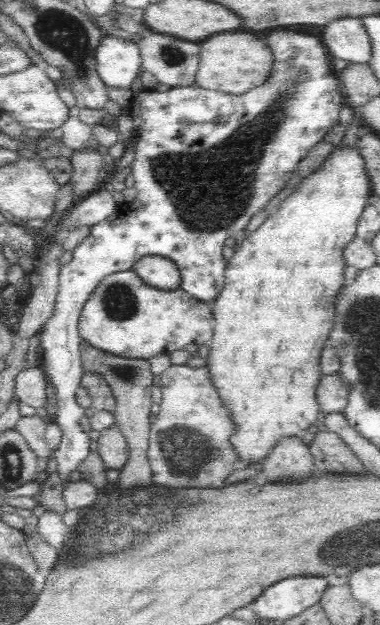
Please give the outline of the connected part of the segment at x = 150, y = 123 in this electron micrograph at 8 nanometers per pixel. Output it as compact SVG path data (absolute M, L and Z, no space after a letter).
M281 30L273 32L267 44L274 59L271 76L267 82L245 94L225 94L195 84L165 92L138 88L131 98L128 106L137 146L130 174L134 178L137 198L131 203L123 203L120 213L111 220L92 226L90 234L74 249L72 260L62 265L55 308L39 334L39 349L43 354L40 365L56 389L55 423L61 428L62 440L54 450L54 458L57 459L56 472L63 488L71 482L72 472L78 470L90 454L91 422L76 402L76 391L83 376L79 319L91 294L107 275L131 271L139 259L158 256L169 258L178 266L181 289L201 301L213 302L223 290L226 277L223 259L225 240L243 230L249 220L285 186L285 182L287 186L291 184L295 166L339 119L339 108L345 98L339 89L332 58L320 39L314 35Z

